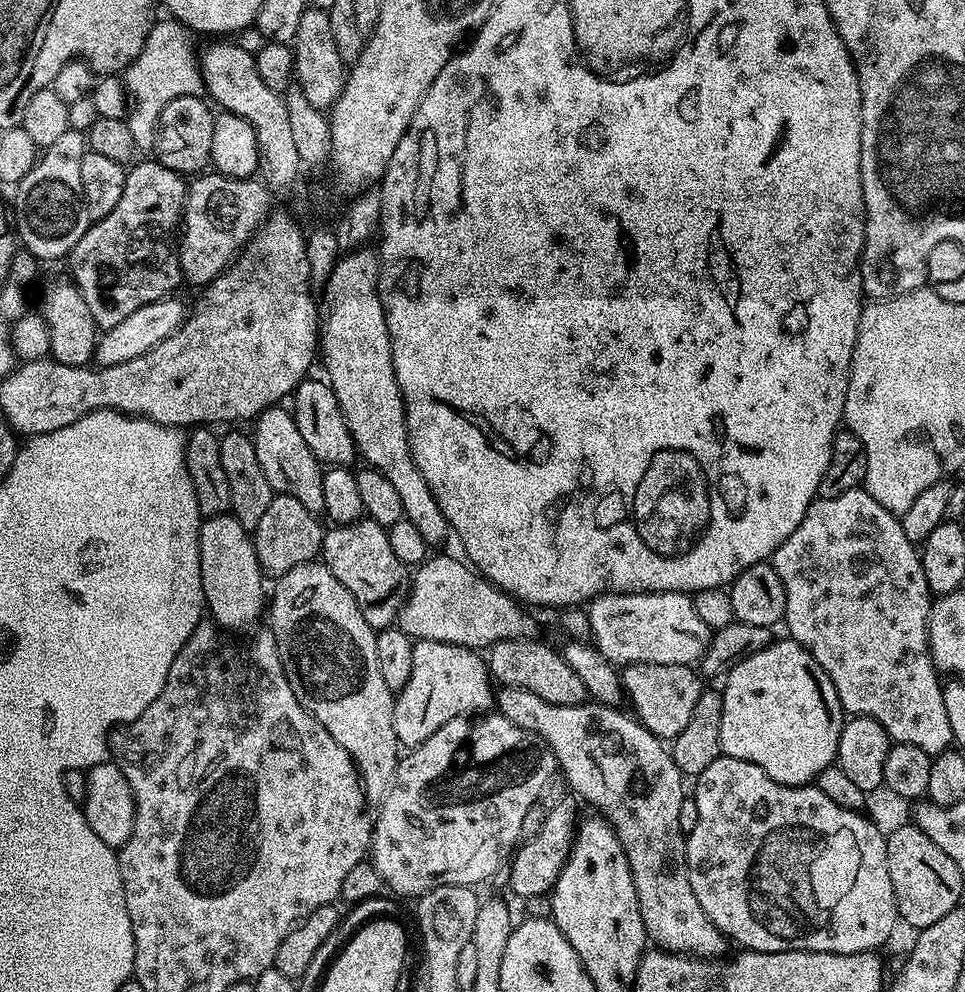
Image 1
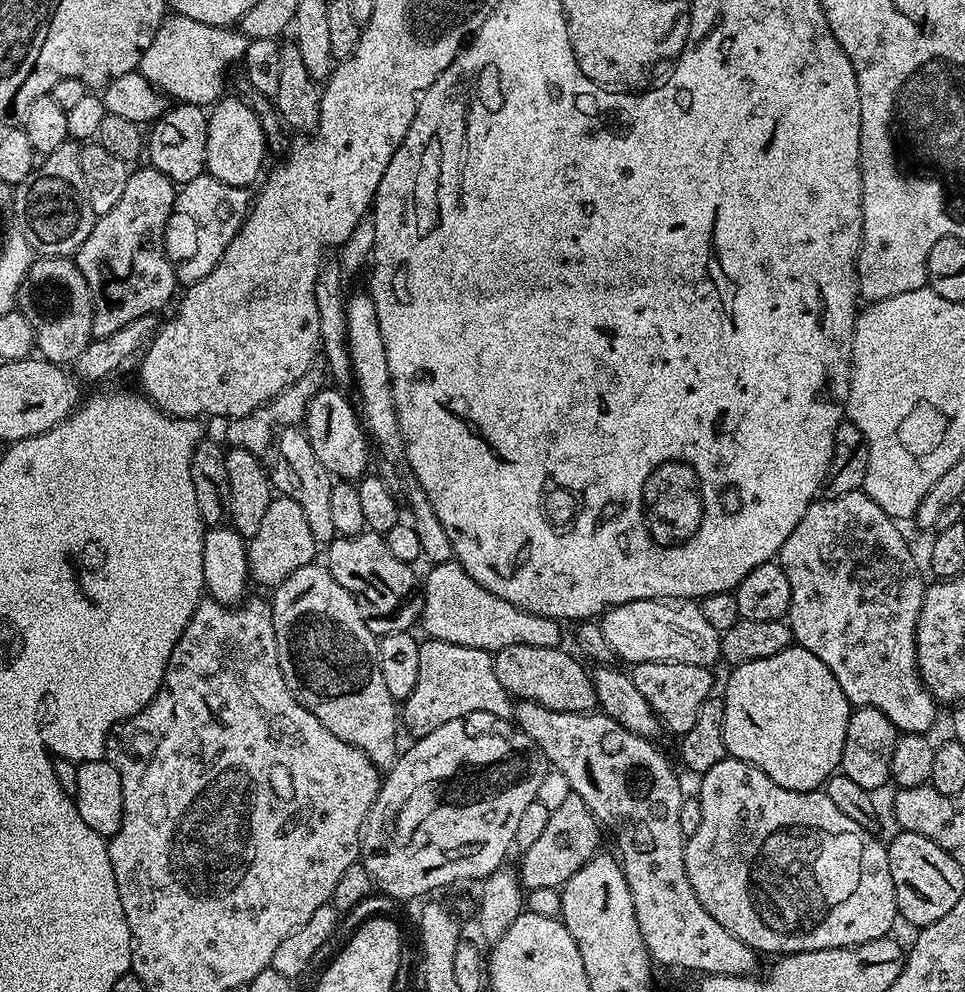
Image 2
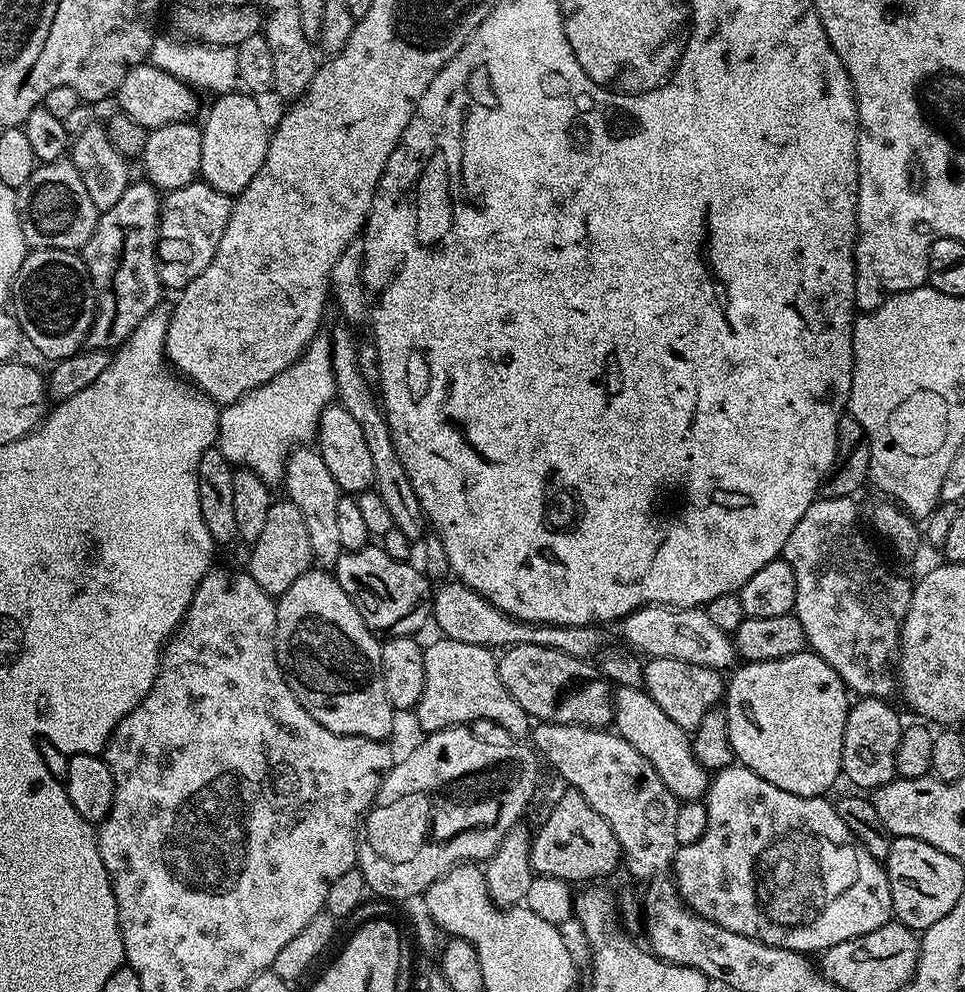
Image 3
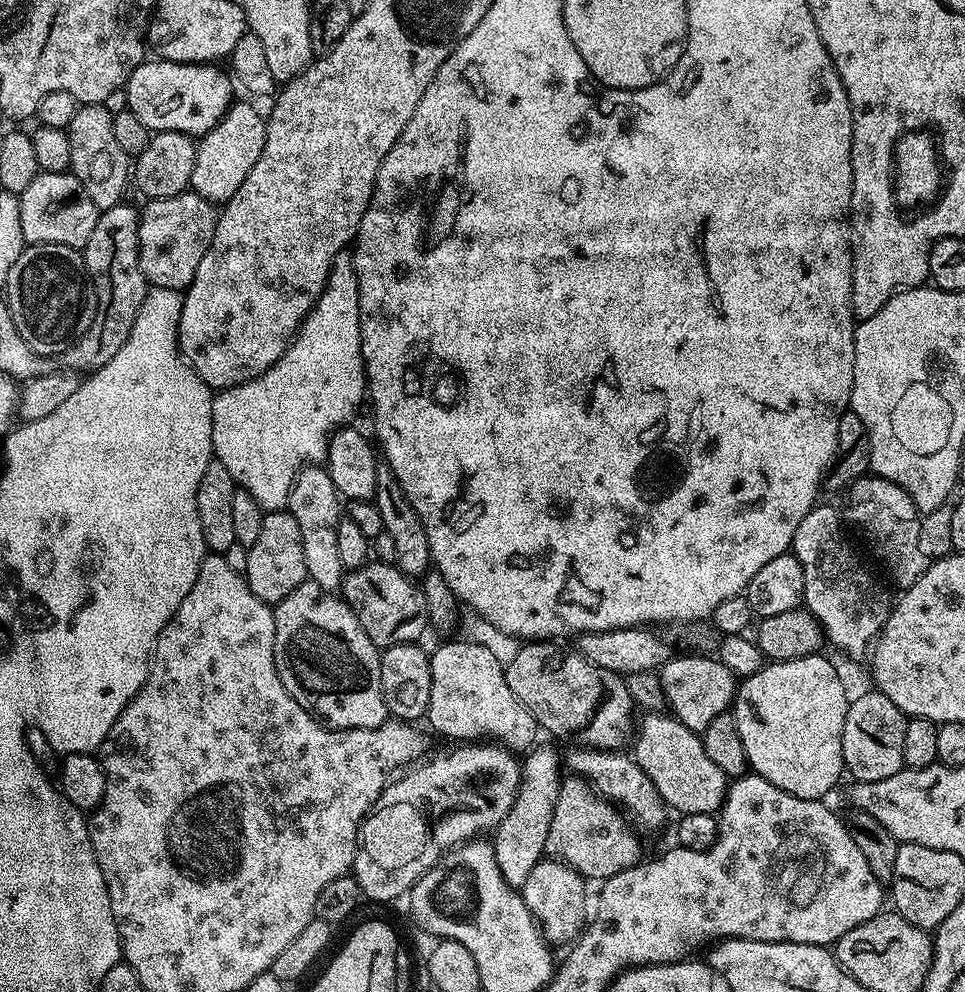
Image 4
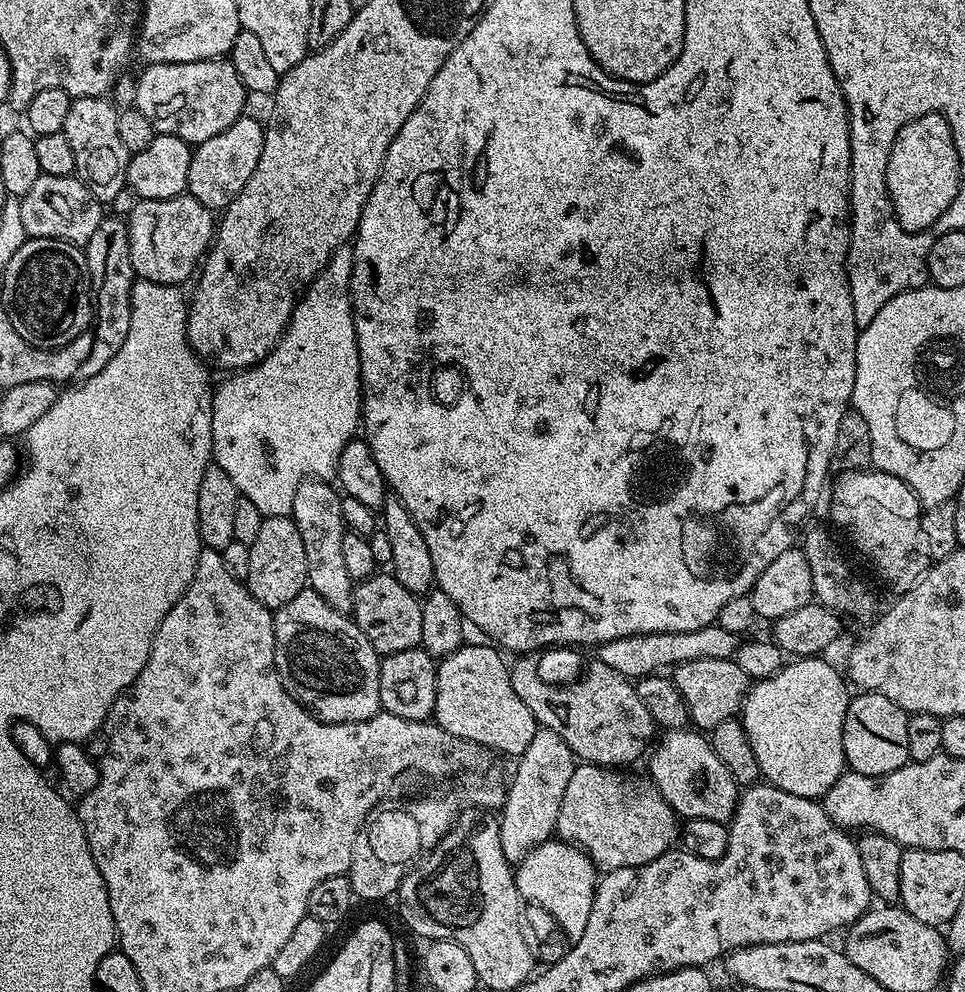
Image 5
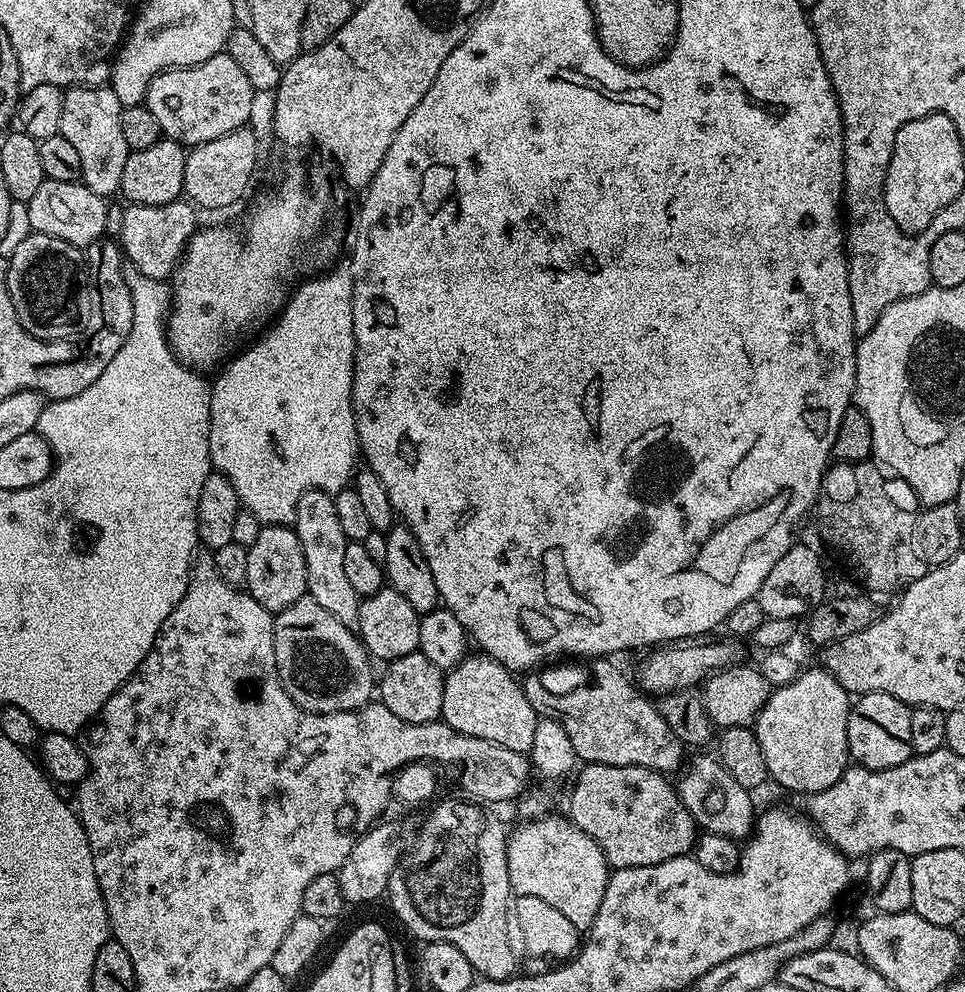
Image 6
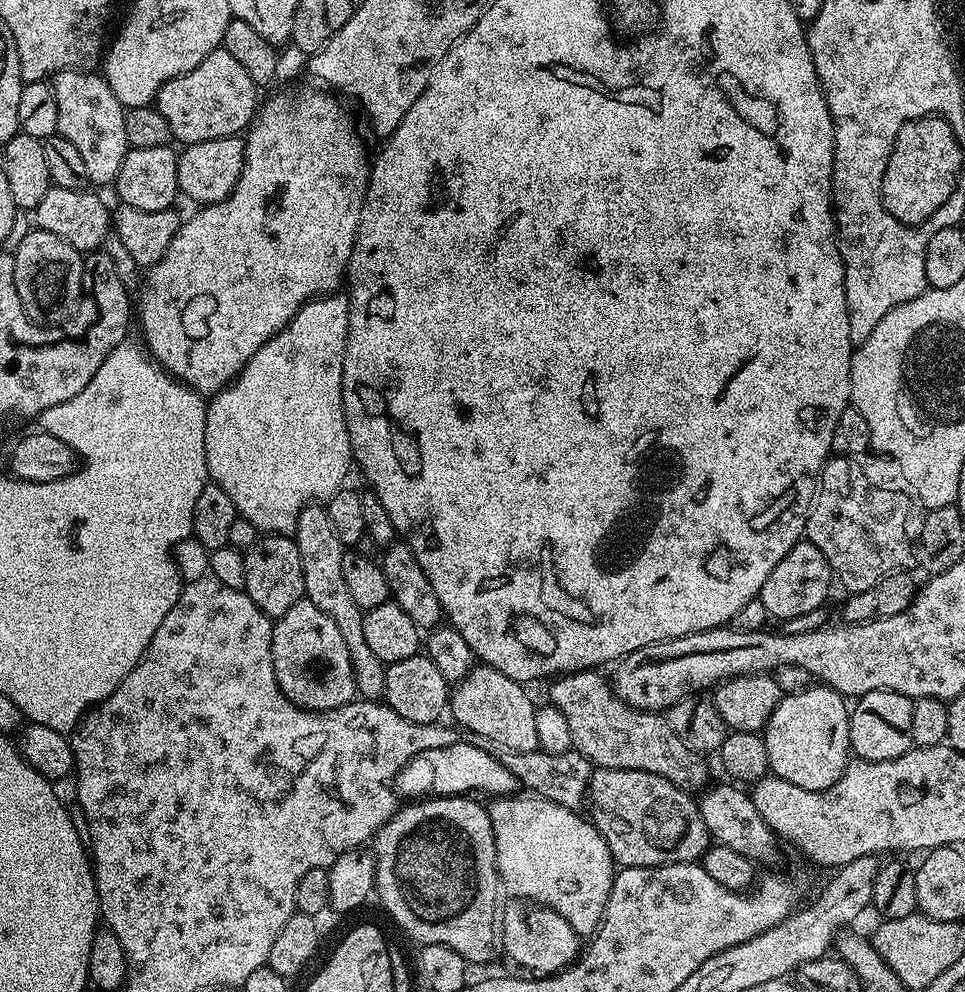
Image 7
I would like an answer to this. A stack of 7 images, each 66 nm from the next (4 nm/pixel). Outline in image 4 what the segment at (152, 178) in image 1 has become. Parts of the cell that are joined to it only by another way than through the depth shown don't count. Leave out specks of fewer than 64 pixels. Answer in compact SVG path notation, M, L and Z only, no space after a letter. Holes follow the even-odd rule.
M121 202L112 208L103 209L97 215L94 234L90 234L90 238L84 243L82 249L88 273L92 275L92 284L96 287L96 313L86 330L86 334L79 336L75 344L62 353L63 367L72 368L81 374L94 373L102 366L106 366L106 362L110 362L110 358L114 358L114 354L118 354L118 350L122 350L122 342L126 342L126 338L130 338L130 326L134 326L134 318L138 314L150 287L147 278L140 269L139 229L140 212L137 209L132 209L128 202Z

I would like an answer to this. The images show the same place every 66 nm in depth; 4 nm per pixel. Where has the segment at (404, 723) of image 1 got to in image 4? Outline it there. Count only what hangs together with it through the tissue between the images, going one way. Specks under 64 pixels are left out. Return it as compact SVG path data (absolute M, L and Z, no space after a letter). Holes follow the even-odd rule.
M452 640L449 644L440 644L436 649L430 652L430 704L428 706L428 714L426 724L429 724L434 731L440 736L449 736L452 742L480 742L487 738L489 741L495 742L497 745L503 746L513 754L524 754L529 751L537 743L536 732L538 733L538 725L535 718L526 710L526 706L522 706L522 702L518 702L518 698L514 698L514 690L510 690L510 686L506 686L506 674L504 673L504 664L499 660L490 649L484 644L471 644L468 640Z

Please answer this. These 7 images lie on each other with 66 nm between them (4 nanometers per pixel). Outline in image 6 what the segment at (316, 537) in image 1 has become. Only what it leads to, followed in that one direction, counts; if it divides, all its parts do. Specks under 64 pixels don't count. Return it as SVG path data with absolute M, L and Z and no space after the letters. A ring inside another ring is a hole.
M270 524L261 527L254 546L246 550L243 587L267 612L278 613L286 606L294 606L298 598L308 591L306 582L306 554L302 554L302 542L298 542L295 527L286 524Z

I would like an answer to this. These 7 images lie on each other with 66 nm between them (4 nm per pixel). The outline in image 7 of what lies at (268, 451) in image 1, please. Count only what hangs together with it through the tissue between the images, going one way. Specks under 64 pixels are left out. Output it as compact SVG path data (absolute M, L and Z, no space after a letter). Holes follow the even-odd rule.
M323 503L307 504L298 516L294 539L298 546L298 554L302 558L302 578L304 594L308 601L318 610L328 613L328 617L338 626L342 638L346 641L346 650L350 650L350 662L356 679L356 691L363 699L379 701L384 695L385 665L366 646L366 637L362 634L364 612L354 602L346 581L342 579L342 554L346 545L334 534L334 522L330 522L330 514Z

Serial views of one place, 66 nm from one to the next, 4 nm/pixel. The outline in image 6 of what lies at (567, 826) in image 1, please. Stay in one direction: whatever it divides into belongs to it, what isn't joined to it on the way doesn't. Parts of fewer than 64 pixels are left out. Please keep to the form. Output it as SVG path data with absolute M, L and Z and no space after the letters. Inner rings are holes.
M585 763L575 773L572 793L568 796L566 815L604 852L613 869L654 866L670 858L687 856L696 847L698 829L690 810L680 800L680 793L667 775L642 766L606 766Z

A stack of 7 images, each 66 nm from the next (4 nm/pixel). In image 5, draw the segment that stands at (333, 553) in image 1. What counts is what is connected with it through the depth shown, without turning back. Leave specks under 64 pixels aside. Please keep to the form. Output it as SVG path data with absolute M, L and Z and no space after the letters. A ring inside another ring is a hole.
M390 574L367 576L359 581L352 590L352 611L350 613L356 625L366 634L370 646L381 658L398 654L398 650L410 650L421 647L422 638L422 600L415 596L402 582Z

